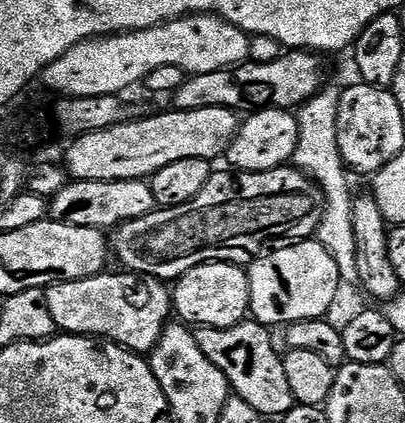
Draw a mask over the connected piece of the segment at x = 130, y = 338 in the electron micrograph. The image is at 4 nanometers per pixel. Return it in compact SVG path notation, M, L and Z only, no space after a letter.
M116 271L82 280L64 280L61 284L50 284L45 293L47 307L55 318L55 326L62 333L71 336L92 336L128 348L130 352L152 353L165 325L171 320L173 302L170 289L166 281L157 280L153 276Z

